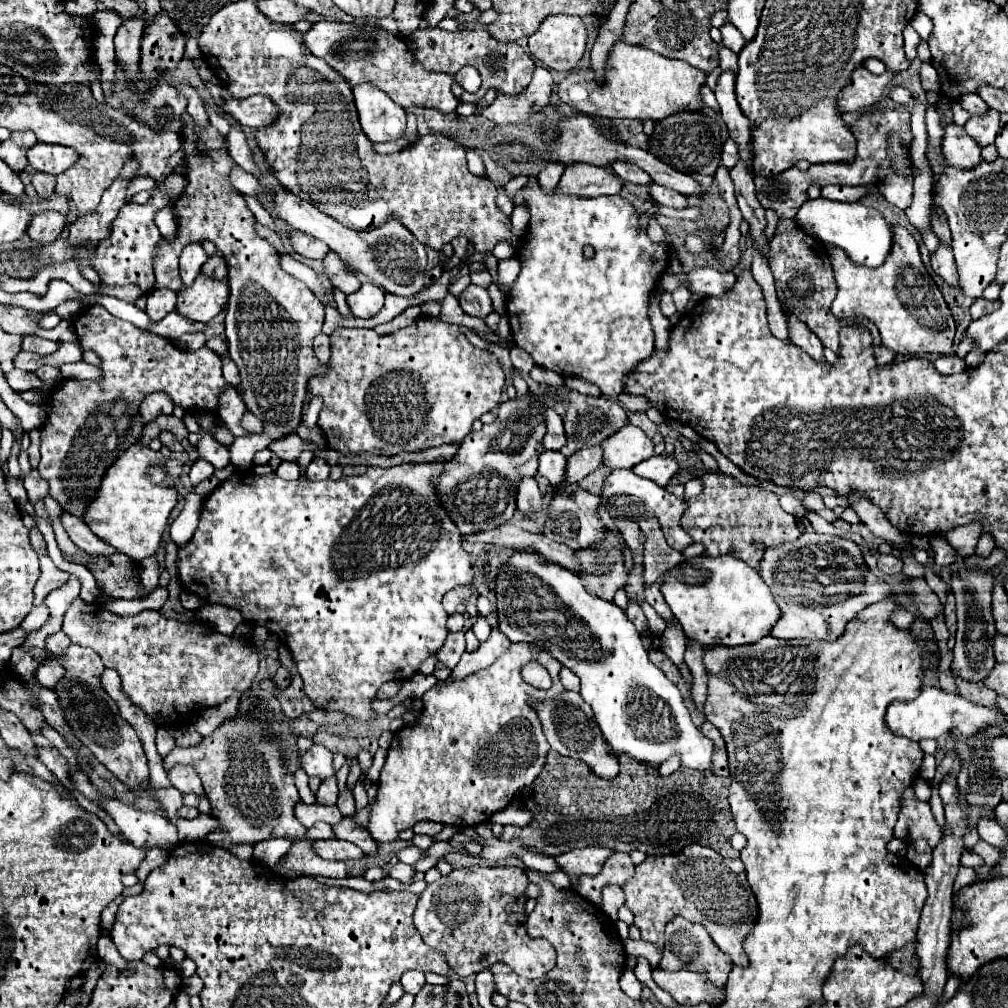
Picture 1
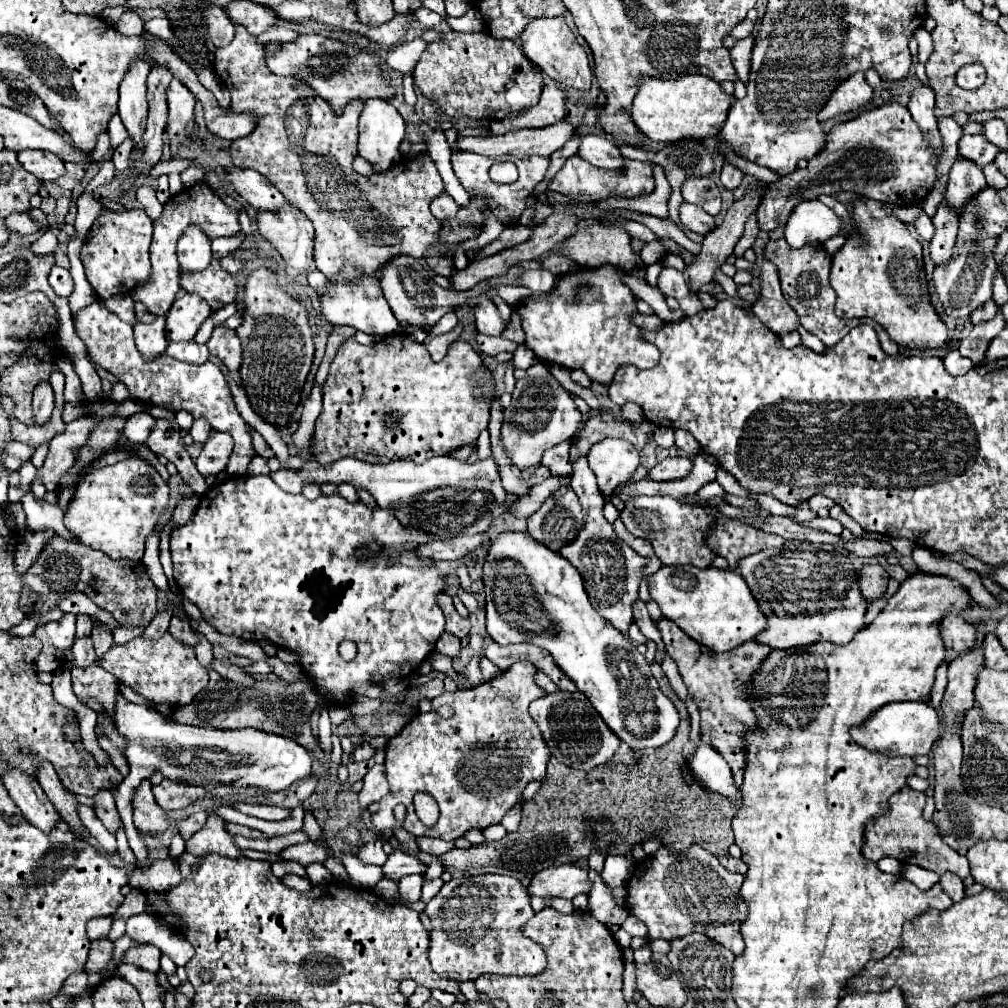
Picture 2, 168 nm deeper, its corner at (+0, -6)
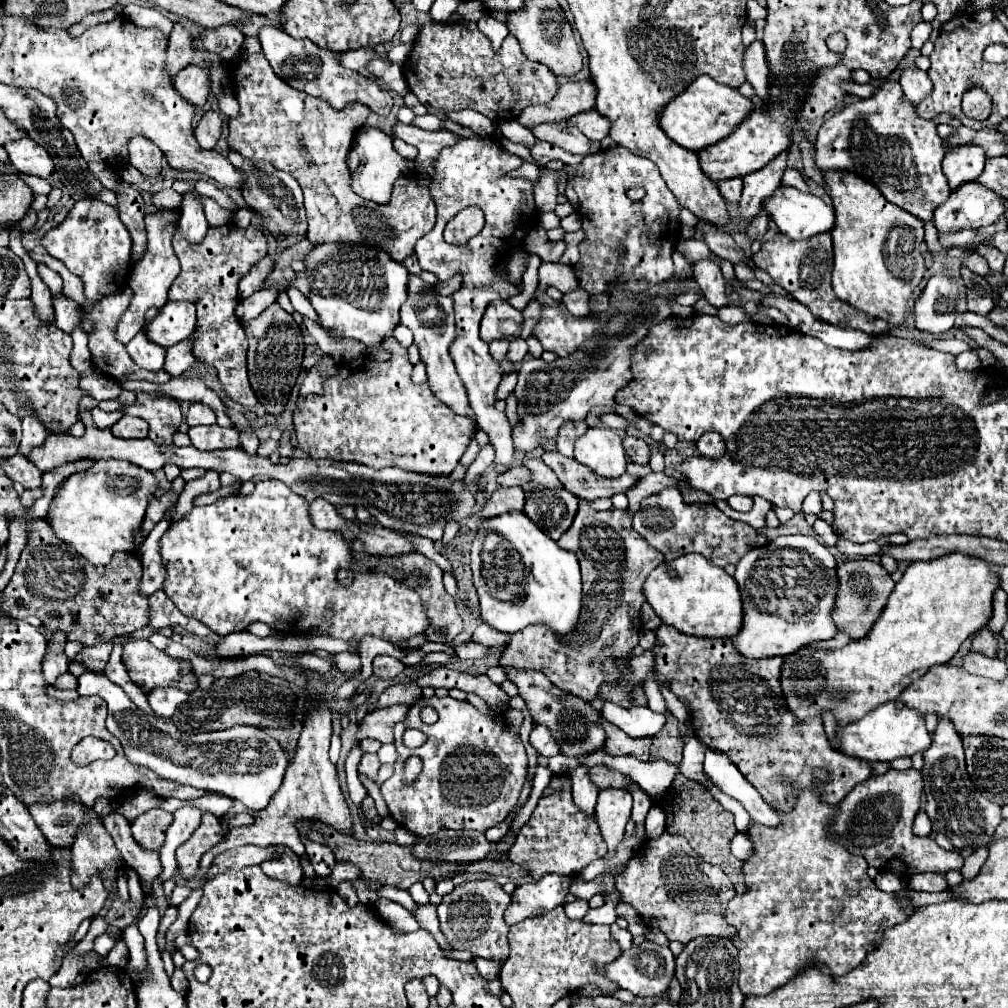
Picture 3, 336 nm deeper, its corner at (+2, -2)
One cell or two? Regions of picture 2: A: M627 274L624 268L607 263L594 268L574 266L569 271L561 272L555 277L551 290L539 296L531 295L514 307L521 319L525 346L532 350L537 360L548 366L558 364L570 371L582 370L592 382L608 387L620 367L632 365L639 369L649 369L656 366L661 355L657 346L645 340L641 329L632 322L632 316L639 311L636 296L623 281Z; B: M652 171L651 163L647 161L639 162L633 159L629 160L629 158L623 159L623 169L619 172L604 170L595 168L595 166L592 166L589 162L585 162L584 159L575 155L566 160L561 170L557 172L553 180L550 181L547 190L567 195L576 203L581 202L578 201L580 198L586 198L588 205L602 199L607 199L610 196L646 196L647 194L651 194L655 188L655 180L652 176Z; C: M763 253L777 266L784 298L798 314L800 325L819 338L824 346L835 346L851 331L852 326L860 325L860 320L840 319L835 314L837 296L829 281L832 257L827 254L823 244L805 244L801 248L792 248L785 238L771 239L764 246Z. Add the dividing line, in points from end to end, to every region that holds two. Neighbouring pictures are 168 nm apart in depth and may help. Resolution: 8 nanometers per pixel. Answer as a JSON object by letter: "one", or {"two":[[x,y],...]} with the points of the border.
{"A":"one","B":"one","C":"one"}

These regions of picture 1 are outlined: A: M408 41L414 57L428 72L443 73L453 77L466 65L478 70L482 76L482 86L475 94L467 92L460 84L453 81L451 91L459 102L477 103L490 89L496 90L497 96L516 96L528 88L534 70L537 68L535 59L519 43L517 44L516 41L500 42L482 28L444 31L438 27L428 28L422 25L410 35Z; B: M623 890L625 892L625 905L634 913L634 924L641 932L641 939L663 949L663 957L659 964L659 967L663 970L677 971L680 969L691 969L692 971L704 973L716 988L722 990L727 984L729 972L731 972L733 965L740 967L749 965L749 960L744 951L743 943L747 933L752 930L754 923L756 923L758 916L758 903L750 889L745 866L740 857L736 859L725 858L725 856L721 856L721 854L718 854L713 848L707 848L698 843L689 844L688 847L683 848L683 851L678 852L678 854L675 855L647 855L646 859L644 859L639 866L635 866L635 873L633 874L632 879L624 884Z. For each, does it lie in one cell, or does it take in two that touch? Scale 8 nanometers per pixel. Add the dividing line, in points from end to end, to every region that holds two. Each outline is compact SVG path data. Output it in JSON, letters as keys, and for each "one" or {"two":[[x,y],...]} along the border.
{"A":"one","B":{"two":[[663,948],[664,927],[680,915],[697,922],[733,964]]}}

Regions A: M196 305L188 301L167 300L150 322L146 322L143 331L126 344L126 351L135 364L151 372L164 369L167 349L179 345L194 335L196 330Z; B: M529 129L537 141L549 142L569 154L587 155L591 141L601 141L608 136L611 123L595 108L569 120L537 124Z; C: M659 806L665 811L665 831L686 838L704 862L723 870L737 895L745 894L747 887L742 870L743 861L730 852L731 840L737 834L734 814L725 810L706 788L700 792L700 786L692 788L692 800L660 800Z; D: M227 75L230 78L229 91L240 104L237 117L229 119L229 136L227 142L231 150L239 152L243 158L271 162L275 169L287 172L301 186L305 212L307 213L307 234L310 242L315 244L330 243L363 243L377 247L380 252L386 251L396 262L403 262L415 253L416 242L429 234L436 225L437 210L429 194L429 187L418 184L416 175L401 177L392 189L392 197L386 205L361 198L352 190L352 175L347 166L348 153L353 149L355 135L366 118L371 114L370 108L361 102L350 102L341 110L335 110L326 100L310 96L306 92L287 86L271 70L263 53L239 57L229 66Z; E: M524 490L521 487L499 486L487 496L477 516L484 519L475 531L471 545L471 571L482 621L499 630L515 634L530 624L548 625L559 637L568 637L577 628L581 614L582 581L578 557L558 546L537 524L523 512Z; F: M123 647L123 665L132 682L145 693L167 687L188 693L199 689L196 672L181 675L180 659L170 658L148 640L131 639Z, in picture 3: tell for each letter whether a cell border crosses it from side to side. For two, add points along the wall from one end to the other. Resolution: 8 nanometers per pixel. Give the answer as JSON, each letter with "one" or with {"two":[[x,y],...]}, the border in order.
{"A":{"two":[[143,330],[143,333],[150,341],[166,349]]},"B":{"two":[[567,120],[579,129],[591,140]]},"C":"one","D":"one","E":{"two":[[522,511],[505,511],[484,519]]},"F":"one"}

